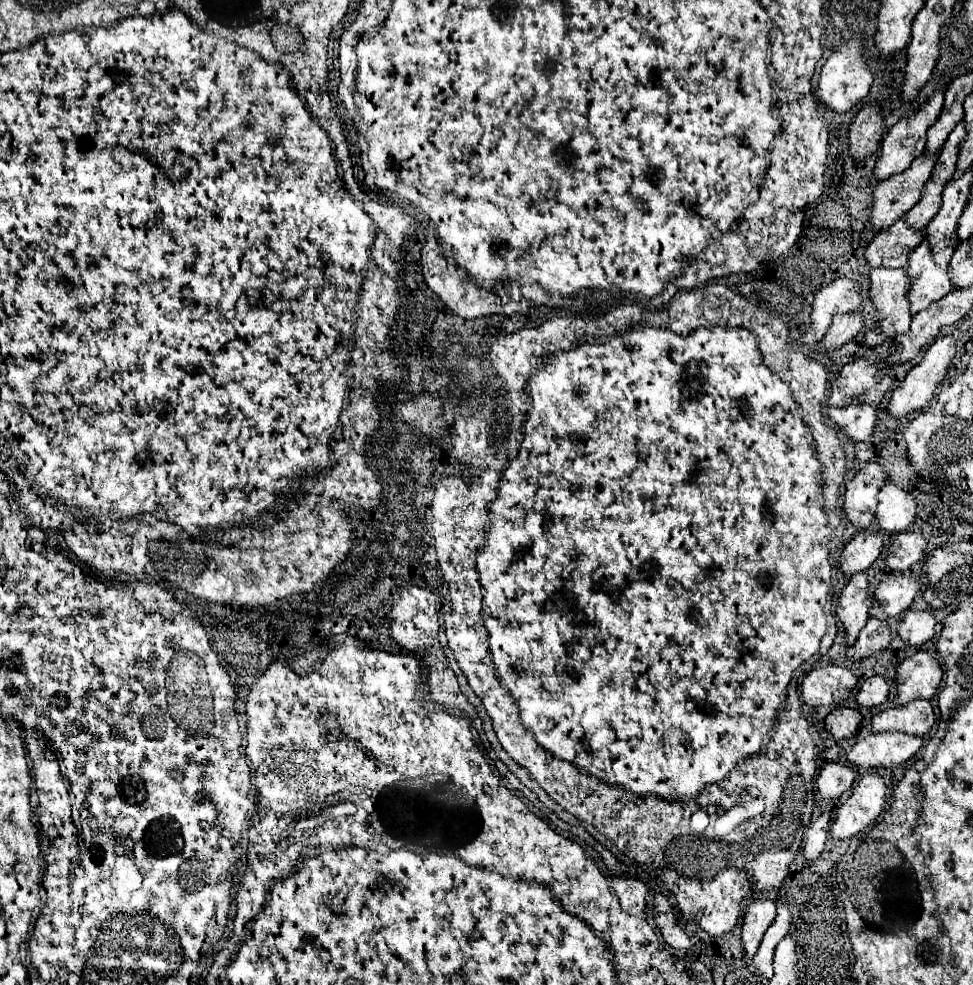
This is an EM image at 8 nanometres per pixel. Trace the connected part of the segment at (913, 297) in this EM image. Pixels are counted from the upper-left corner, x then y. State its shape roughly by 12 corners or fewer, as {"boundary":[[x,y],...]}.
{"boundary":[[922,241],[908,259],[908,301],[916,315],[952,291],[948,269]]}

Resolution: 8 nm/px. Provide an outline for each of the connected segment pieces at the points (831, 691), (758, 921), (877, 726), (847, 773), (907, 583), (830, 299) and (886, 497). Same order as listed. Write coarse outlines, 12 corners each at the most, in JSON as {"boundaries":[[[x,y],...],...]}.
{"boundaries":[[[850,667],[812,669],[802,683],[808,707],[840,705],[854,689]],[[768,899],[748,905],[742,925],[746,955],[752,959],[764,931],[776,917]],[[916,699],[872,717],[872,733],[926,735],[930,701]],[[826,763],[816,779],[824,799],[838,799],[856,773],[844,763]],[[892,573],[874,589],[888,617],[902,615],[924,579]],[[836,279],[814,295],[812,321],[800,343],[818,343],[832,315],[862,303],[850,279]],[[894,483],[880,489],[874,519],[882,531],[906,531],[918,505]]]}

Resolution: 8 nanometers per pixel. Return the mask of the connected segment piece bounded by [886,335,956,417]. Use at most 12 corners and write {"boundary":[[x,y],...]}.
{"boundary":[[952,335],[938,339],[892,391],[886,411],[920,411],[944,381],[956,353]]}

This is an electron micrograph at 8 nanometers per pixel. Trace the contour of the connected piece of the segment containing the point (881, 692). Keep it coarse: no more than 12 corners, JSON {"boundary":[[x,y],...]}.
{"boundary":[[874,675],[856,695],[860,707],[878,707],[888,701],[890,685]]}

